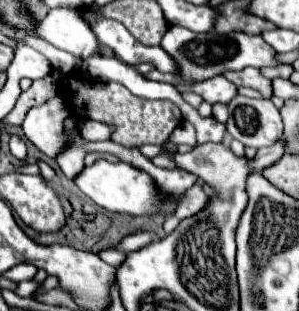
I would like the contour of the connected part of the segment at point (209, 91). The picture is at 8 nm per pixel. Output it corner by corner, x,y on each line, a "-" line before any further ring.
216,76
212,80
198,84
176,84
176,88
180,92
188,92
188,90
196,92
208,104
218,104
218,102
228,104
236,96
236,86
232,86
232,82
228,82
224,76

